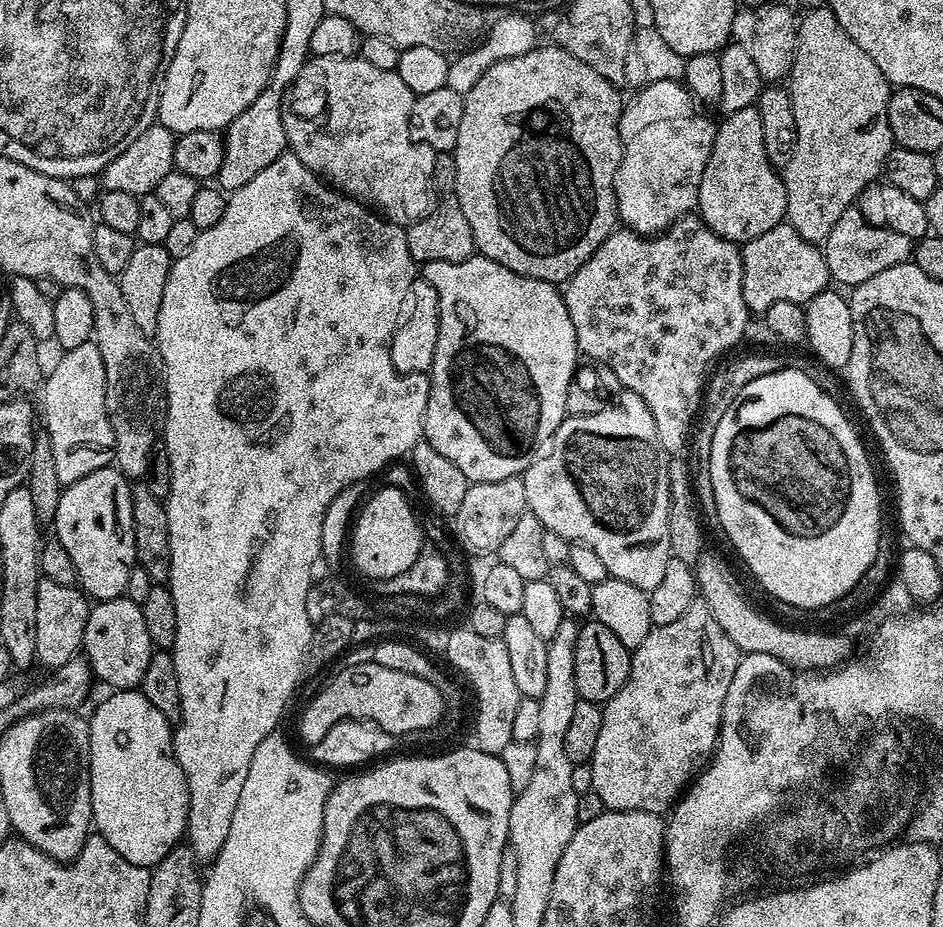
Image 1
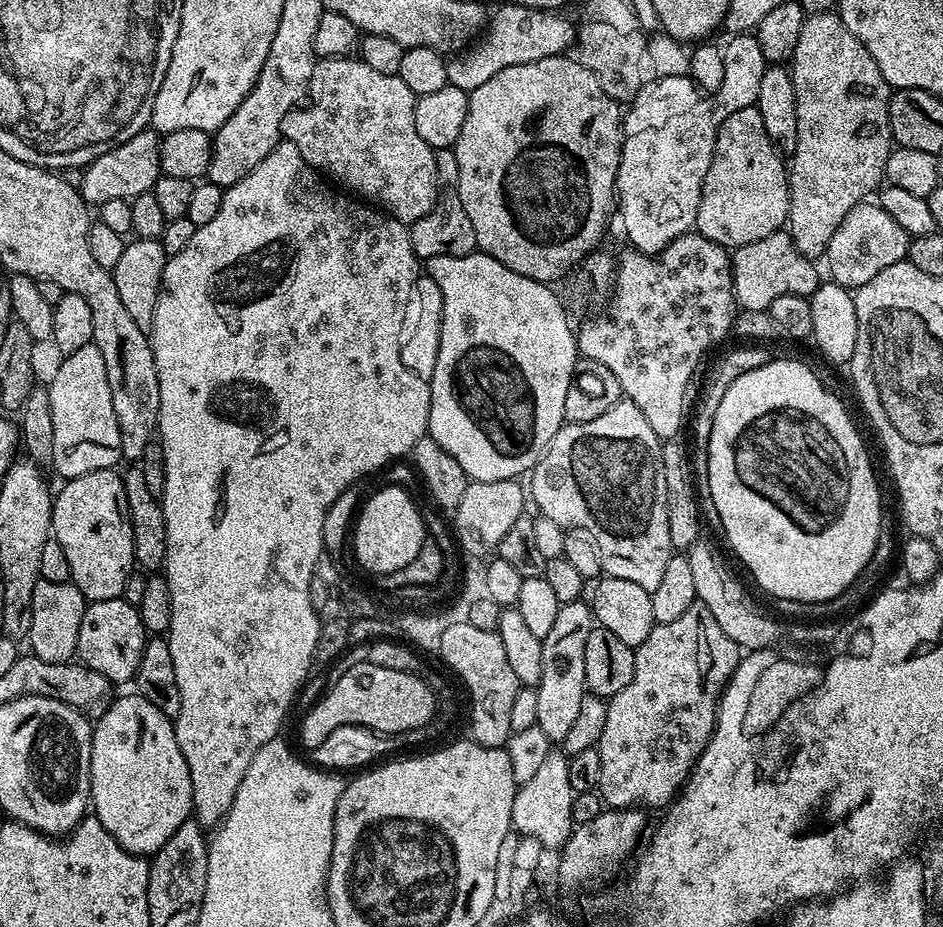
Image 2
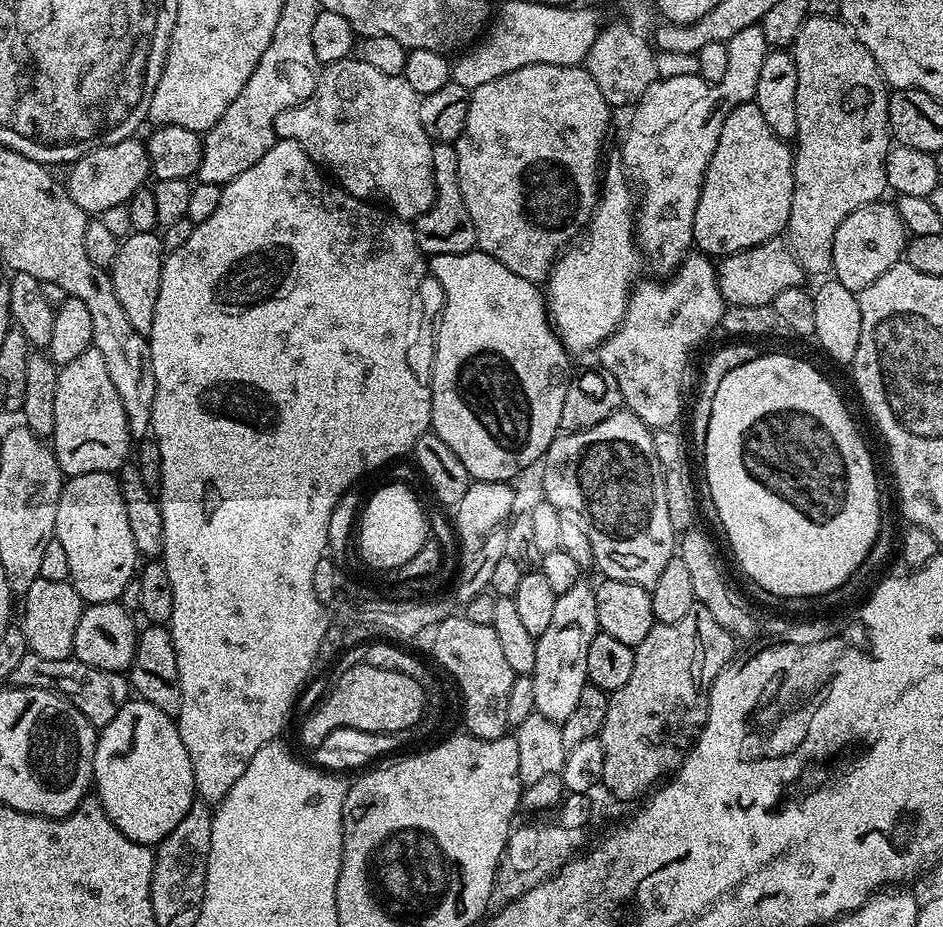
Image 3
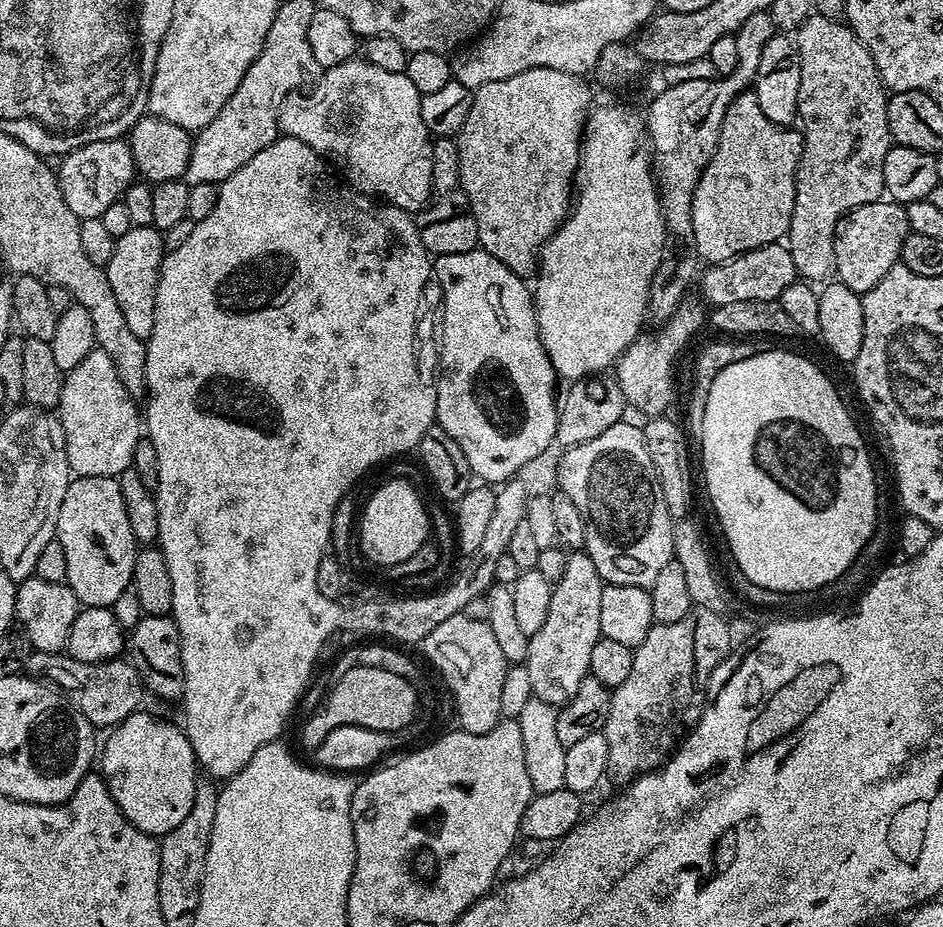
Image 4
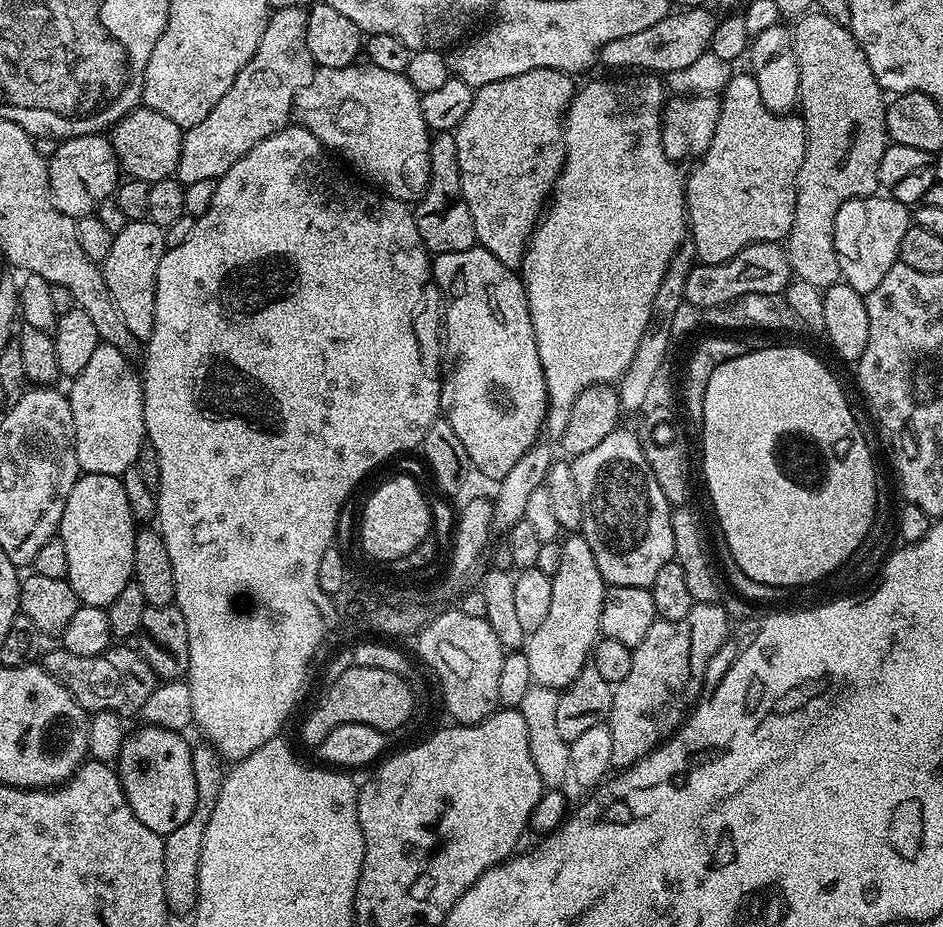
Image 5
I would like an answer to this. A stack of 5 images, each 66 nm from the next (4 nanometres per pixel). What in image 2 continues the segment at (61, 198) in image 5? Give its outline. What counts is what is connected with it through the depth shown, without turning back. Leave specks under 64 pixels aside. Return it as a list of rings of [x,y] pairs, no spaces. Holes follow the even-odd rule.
[[[145,130],[134,134],[130,142],[122,142],[122,146],[114,146],[106,154],[102,154],[94,162],[83,169],[84,177],[78,180],[80,197],[90,206],[99,206],[115,200],[132,201],[138,194],[151,192],[160,171],[161,137],[155,131]]]

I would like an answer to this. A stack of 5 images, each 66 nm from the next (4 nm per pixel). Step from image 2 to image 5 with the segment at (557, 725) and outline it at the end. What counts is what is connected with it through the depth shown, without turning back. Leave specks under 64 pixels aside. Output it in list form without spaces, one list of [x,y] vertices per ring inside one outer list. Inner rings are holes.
[[[568,534],[560,540],[562,558],[552,578],[550,611],[546,613],[542,626],[527,633],[522,649],[530,662],[533,681],[547,688],[563,690],[578,678],[585,664],[589,663],[596,641],[601,639],[600,619],[606,581],[594,562],[594,550],[583,534]]]

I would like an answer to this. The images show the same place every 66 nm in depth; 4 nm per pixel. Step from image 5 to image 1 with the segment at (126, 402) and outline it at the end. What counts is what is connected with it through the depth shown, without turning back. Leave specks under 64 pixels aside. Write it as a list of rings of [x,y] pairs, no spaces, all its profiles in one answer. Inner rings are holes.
[[[94,342],[74,346],[63,353],[64,357],[47,373],[42,384],[44,392],[43,427],[50,438],[50,450],[54,454],[54,474],[58,474],[61,485],[67,486],[86,478],[99,468],[107,468],[113,463],[116,447],[114,430],[106,414],[106,366],[102,366],[102,354]]]

